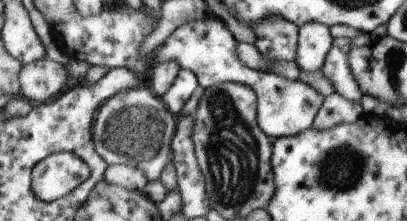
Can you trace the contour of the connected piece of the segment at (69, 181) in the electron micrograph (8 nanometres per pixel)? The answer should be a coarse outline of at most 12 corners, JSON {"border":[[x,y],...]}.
{"border":[[70,152],[32,168],[32,192],[42,202],[64,198],[90,170]]}

